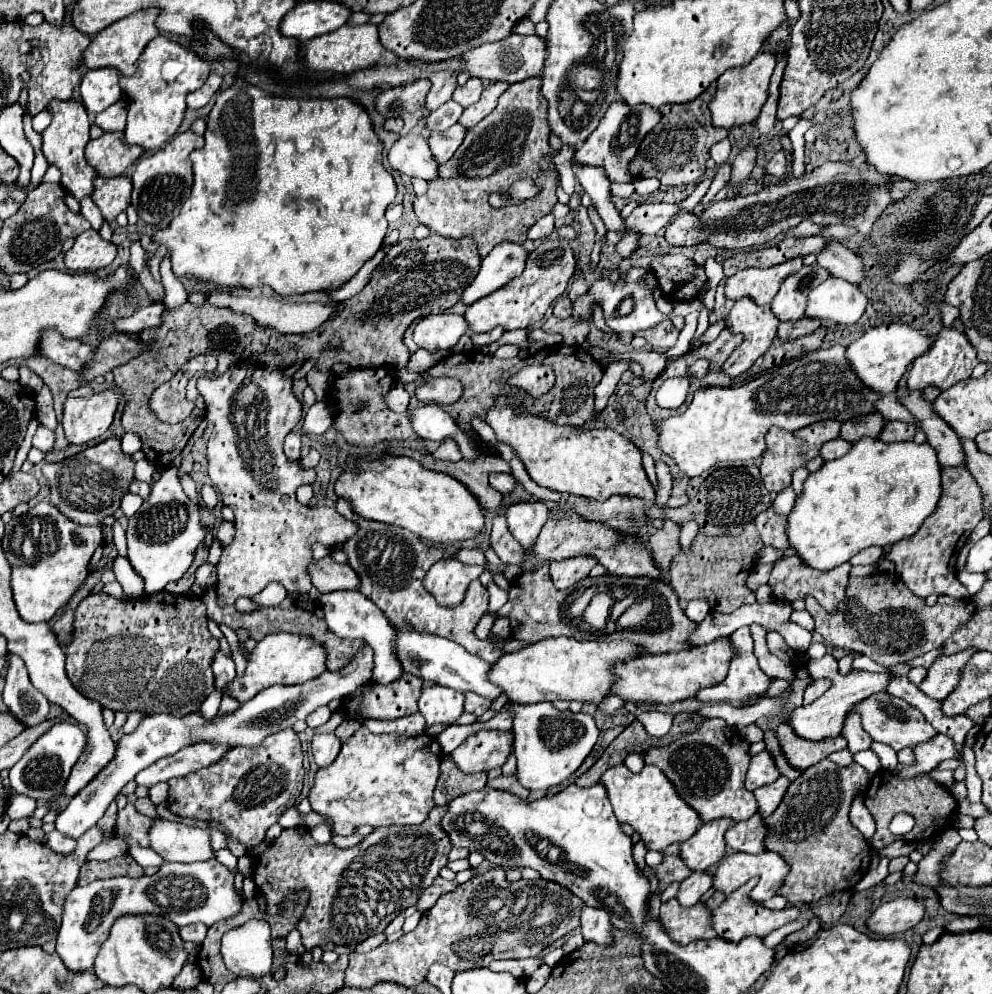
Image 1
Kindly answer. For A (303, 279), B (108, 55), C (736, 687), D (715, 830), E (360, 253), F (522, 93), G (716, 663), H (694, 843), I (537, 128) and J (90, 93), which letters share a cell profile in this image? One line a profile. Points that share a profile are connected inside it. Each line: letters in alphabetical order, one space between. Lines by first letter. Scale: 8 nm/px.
A E
B
C
D H
F I
G
J

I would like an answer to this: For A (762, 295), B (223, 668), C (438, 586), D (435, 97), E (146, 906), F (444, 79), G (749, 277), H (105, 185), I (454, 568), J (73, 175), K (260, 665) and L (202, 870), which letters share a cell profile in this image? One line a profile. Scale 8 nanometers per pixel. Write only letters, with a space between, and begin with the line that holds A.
A G
B
C I
D F
E L
H
J
K

